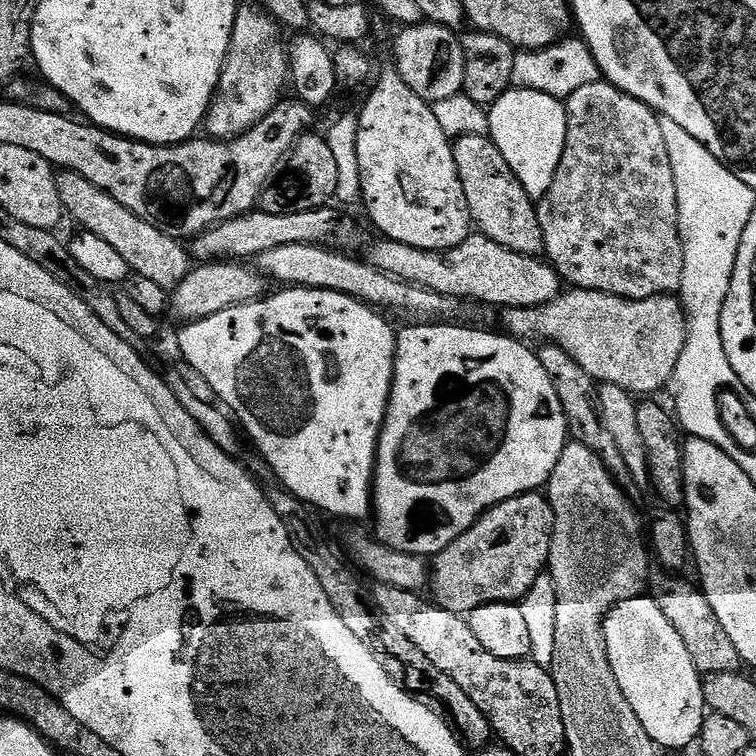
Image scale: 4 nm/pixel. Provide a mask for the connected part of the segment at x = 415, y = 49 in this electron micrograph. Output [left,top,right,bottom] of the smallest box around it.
[392,22,464,104]

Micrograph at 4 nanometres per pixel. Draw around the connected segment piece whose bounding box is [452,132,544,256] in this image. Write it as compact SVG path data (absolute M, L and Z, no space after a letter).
M469 132L465 136L457 136L452 153L473 225L483 235L518 254L540 256L544 252L544 235L538 222L536 204L526 194L522 182L518 182L514 170L506 166L506 158L502 158L494 146L492 137Z

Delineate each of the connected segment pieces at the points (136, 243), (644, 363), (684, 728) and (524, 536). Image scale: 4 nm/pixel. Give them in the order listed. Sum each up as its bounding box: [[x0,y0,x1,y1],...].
[[56,171,194,290],[503,288,686,398],[604,594,706,749],[430,491,554,614]]

